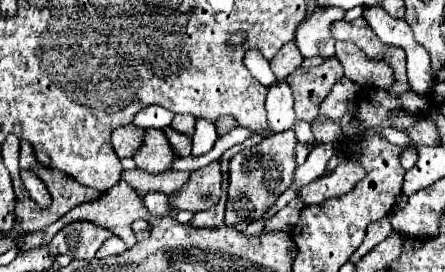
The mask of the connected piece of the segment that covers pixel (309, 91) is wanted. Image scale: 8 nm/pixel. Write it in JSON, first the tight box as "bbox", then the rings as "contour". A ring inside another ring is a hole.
{"bbox":[290,58,344,122],"contour":[[[328,58],[316,68],[296,70],[294,74],[290,74],[296,116],[306,122],[312,122],[318,116],[320,102],[328,96],[336,80],[340,80],[342,76],[344,68],[336,58]]]}

